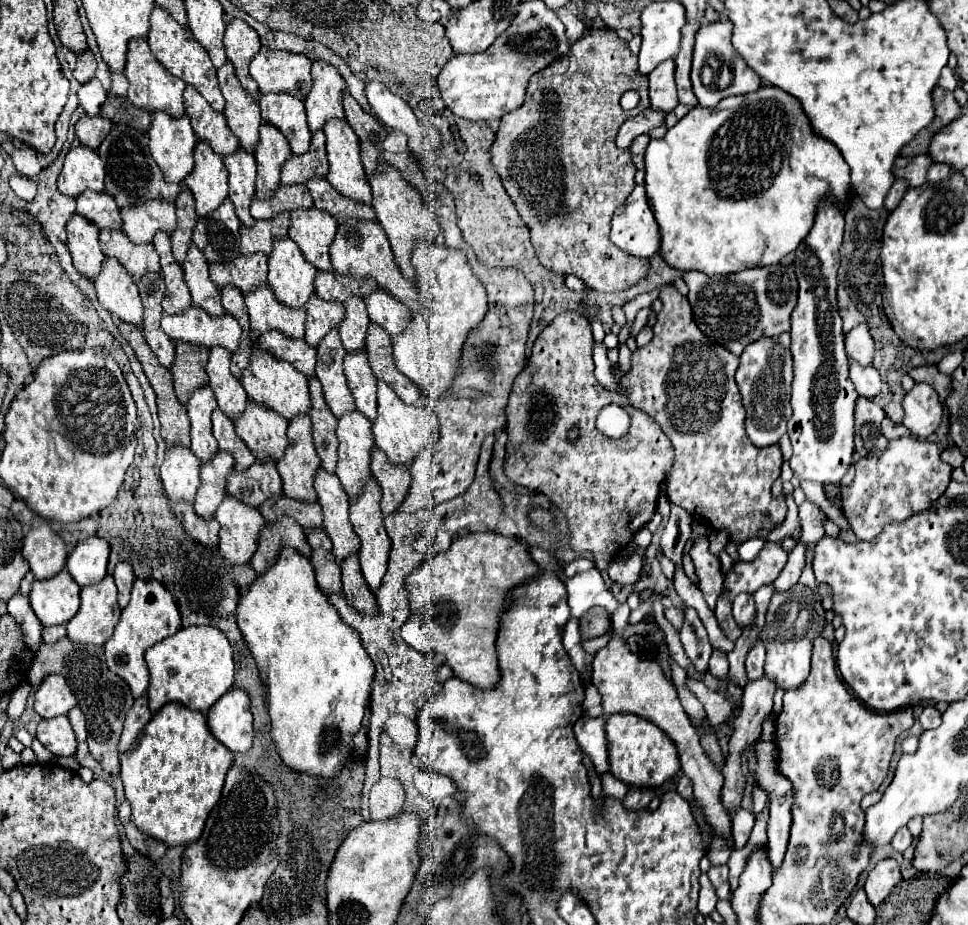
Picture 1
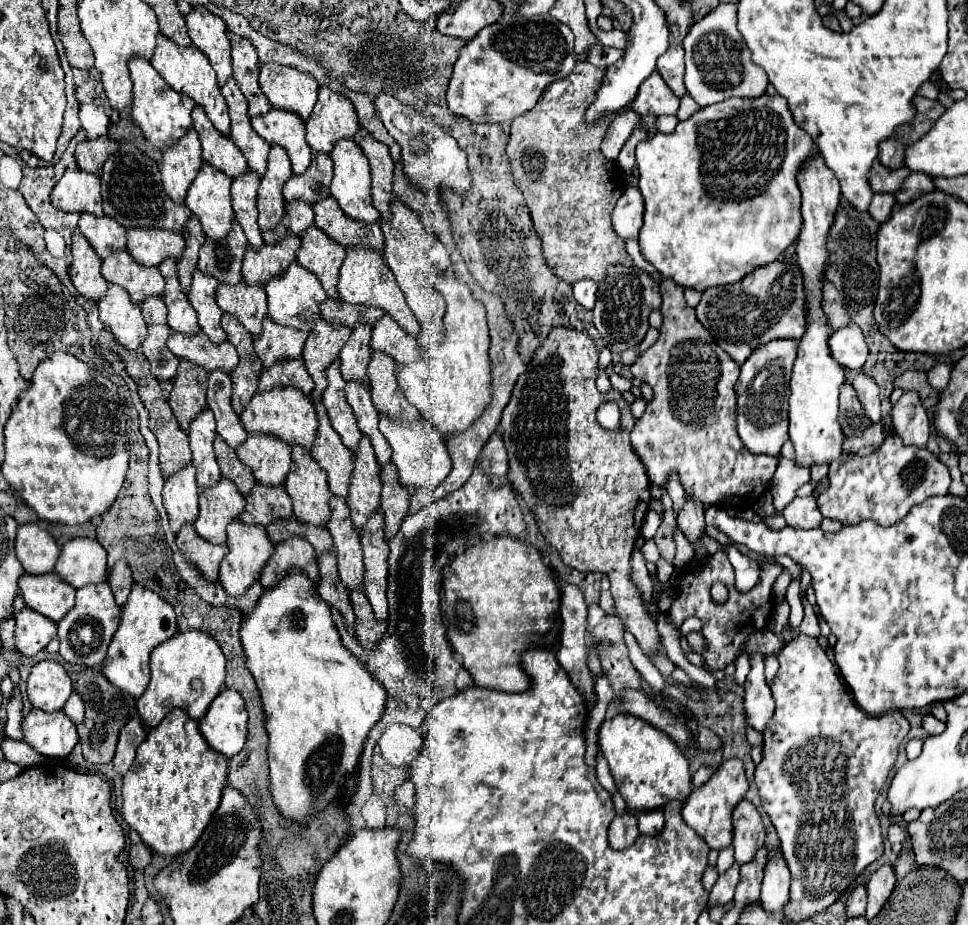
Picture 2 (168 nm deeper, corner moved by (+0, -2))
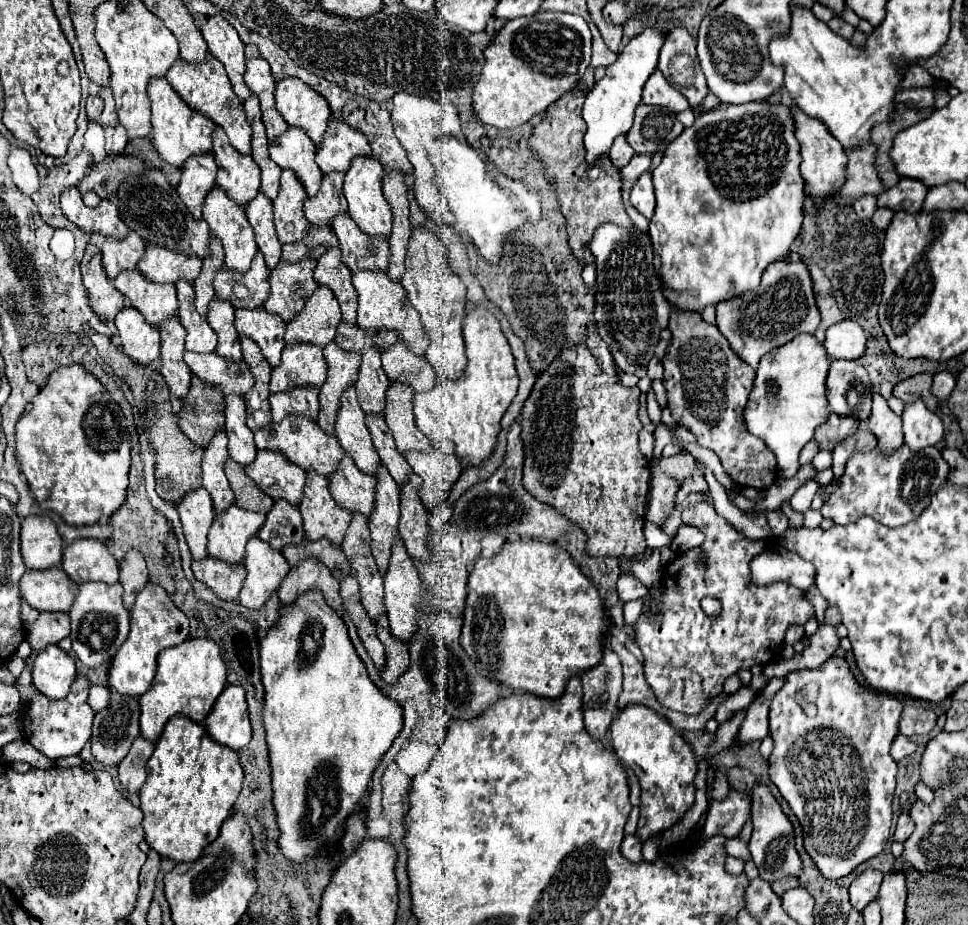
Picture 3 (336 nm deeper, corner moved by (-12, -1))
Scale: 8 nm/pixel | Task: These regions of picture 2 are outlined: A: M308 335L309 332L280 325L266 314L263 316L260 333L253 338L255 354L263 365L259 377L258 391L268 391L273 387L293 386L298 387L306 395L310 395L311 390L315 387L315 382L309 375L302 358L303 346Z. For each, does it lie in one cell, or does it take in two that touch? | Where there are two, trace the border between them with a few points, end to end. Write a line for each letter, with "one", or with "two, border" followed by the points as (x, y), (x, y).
A: two, border (301, 358), (282, 358), (263, 368)

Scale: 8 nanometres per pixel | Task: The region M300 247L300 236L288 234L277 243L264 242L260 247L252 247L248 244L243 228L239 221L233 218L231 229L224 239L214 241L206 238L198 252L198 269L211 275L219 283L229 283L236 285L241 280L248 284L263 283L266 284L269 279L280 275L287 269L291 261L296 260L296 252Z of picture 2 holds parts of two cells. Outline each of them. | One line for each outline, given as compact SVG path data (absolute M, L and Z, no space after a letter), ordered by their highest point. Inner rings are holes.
M233 218L231 229L224 239L214 241L214 239L206 238L198 252L198 269L211 275L219 281L219 283L229 283L236 285L242 280L242 262L248 247L248 239L246 238L243 228L240 227L239 221Z
M292 234L284 236L277 243L264 242L257 248L248 244L242 262L242 281L266 284L296 260L299 247L300 236Z

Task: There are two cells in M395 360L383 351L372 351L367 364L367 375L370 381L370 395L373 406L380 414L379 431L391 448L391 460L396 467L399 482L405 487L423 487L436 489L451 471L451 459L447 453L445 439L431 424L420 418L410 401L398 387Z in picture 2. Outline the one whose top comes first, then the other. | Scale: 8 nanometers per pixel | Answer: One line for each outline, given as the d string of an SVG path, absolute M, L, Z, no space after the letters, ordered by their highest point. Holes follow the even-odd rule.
M372 351L367 364L367 375L370 381L370 395L373 406L379 414L396 420L411 421L420 418L410 401L398 387L395 360L383 351Z
M380 414L379 431L390 445L390 462L395 465L399 482L402 482L405 487L423 487L433 490L449 475L452 461L447 453L445 439L423 418L403 421Z

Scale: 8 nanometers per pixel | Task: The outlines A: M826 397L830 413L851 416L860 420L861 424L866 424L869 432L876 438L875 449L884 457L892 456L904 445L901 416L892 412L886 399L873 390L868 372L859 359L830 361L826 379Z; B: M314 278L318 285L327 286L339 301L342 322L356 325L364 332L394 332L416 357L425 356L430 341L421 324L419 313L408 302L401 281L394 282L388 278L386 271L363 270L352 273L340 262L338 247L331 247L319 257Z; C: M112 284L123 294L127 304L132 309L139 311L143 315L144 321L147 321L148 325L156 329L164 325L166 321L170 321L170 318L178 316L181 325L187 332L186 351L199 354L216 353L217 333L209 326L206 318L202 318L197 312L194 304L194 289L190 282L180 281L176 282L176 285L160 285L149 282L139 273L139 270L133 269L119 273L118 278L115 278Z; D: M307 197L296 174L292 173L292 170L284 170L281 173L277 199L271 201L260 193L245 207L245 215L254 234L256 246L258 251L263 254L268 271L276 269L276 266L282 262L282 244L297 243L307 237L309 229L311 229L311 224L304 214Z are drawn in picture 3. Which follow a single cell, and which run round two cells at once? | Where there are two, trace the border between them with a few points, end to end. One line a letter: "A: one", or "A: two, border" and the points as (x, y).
A: two, border (875, 391), (872, 394), (870, 414), (865, 423)
B: two, border (352, 273), (351, 282), (357, 295), (356, 324)
C: two, border (175, 285), (177, 300), (178, 315)
D: two, border (273, 201), (273, 225), (276, 237), (281, 245)

